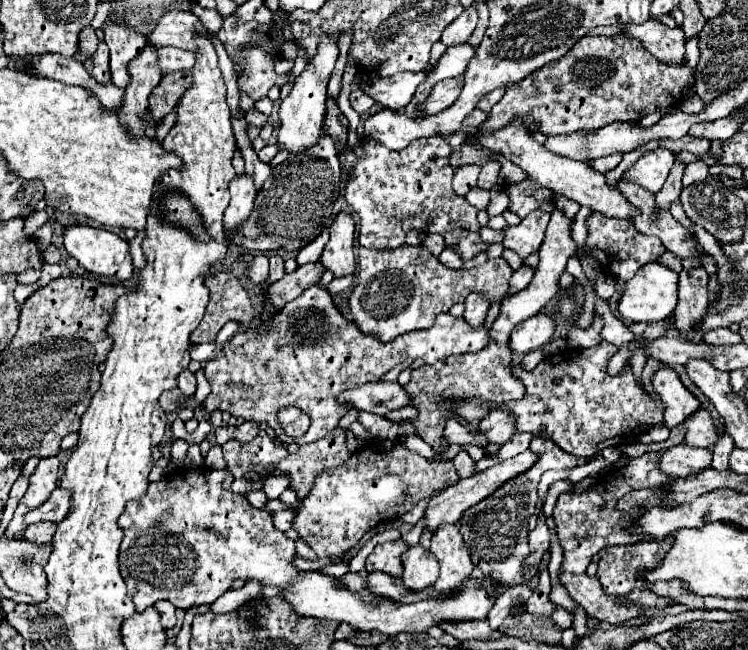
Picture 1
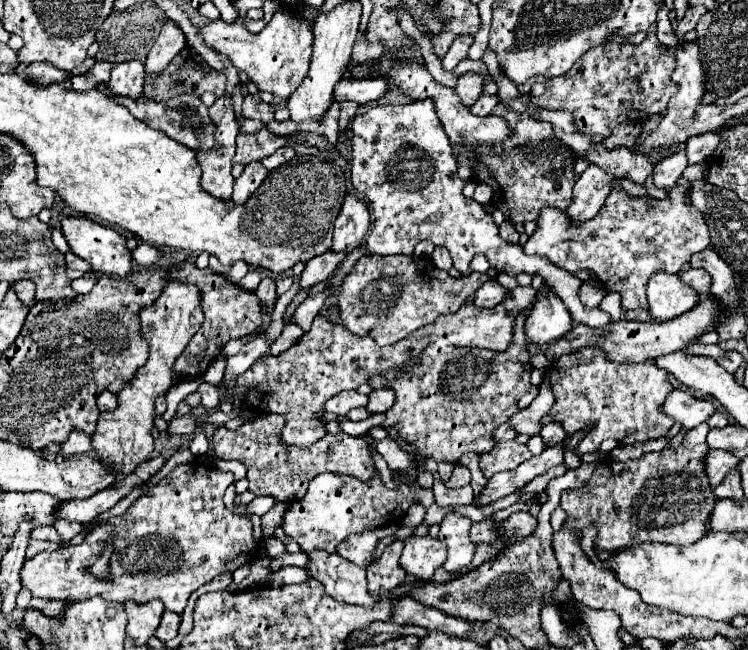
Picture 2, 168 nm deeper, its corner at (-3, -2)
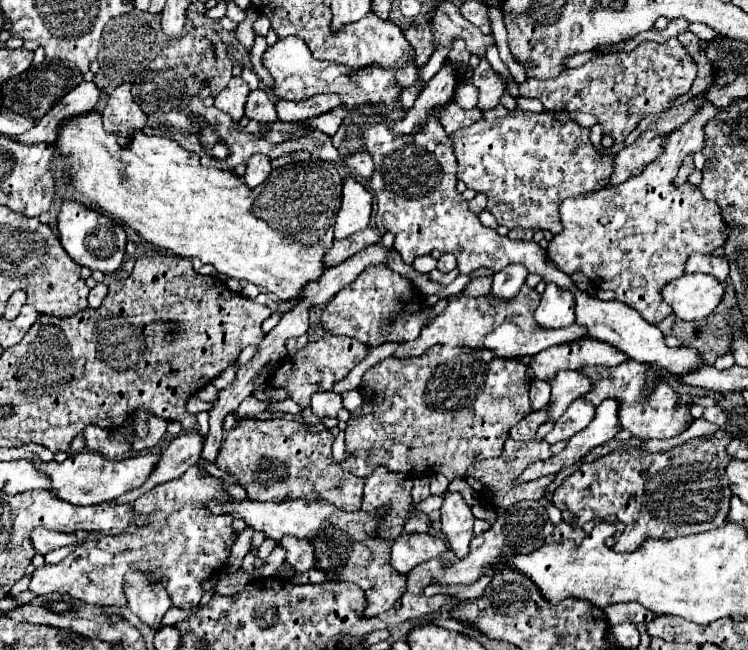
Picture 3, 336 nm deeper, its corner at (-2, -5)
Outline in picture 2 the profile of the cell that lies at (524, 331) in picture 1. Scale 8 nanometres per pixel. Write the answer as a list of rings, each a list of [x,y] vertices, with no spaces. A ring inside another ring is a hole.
[[[543,291],[525,321],[525,337],[535,345],[545,345],[561,339],[571,329],[573,321],[565,303],[553,291]]]

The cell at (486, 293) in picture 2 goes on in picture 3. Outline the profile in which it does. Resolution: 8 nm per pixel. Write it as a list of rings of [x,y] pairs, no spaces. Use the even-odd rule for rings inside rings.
[[[510,264],[506,266],[502,272],[494,274],[494,282],[492,282],[492,296],[494,298],[502,298],[502,300],[510,300],[518,294],[520,286],[524,284],[528,272],[524,266],[520,264]]]

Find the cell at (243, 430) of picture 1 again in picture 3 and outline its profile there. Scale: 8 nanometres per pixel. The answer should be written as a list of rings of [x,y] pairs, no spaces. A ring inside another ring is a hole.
[[[240,420],[222,440],[216,466],[232,472],[240,486],[248,492],[250,500],[258,502],[282,502],[298,498],[324,498],[334,506],[354,512],[360,510],[362,488],[366,478],[358,478],[348,470],[342,470],[332,458],[334,436],[330,430],[320,434],[308,434],[296,420]]]

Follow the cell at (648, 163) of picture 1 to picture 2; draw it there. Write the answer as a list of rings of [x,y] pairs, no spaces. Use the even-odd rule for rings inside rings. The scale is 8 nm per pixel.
[[[679,151],[679,153],[663,159],[663,163],[655,165],[655,171],[653,171],[655,185],[661,189],[671,189],[673,185],[677,185],[677,181],[681,179],[687,165],[689,163],[687,163],[685,151]]]

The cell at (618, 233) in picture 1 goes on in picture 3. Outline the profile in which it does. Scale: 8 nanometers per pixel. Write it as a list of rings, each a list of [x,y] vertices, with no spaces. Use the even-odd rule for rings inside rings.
[[[706,92],[696,94],[692,100],[698,104],[696,112],[666,136],[662,156],[616,188],[602,188],[582,198],[566,198],[560,206],[562,232],[548,242],[548,256],[562,272],[568,276],[574,272],[586,274],[600,290],[612,290],[618,302],[638,310],[650,324],[672,312],[662,302],[660,288],[684,274],[690,254],[710,254],[724,244],[718,204],[706,200],[696,186],[672,184],[684,156],[704,148],[706,122],[722,110],[706,98]]]

